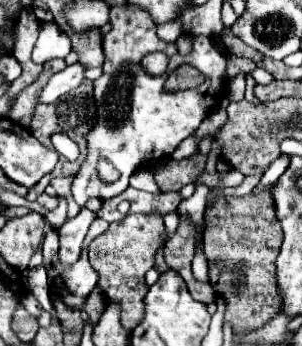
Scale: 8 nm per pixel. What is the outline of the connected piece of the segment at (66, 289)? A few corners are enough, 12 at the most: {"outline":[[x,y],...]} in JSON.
{"outline":[[96,217],[76,265],[58,263],[58,233],[44,237],[44,265],[50,293],[80,307],[98,283],[88,261],[88,245],[108,229]]}

